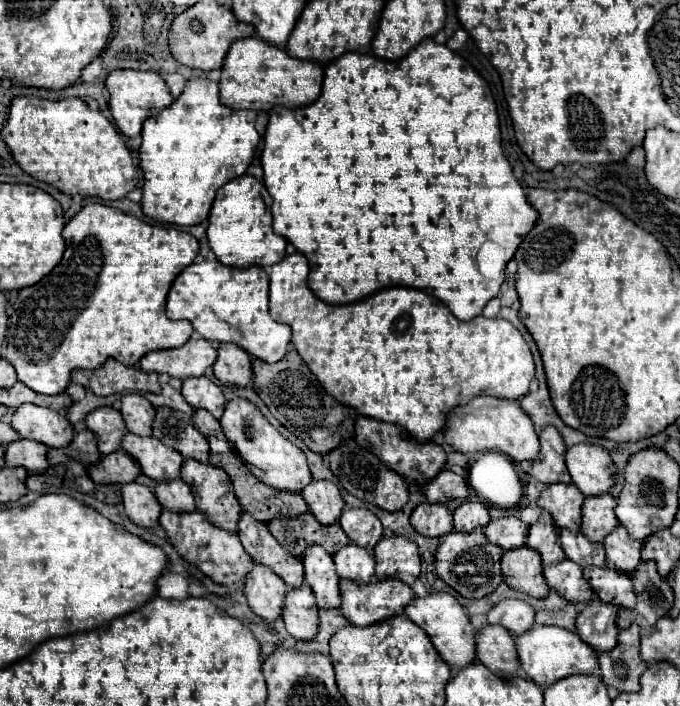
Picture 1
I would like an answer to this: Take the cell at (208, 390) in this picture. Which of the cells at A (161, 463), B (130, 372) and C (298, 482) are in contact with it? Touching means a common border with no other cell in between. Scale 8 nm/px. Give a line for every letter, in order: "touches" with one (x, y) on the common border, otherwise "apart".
A: apart
B: apart
C: touches (223, 410)

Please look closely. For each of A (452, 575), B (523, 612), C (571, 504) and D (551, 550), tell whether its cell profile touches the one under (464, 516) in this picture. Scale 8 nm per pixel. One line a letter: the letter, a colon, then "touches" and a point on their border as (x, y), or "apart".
A: touches (469, 531)
B: apart
C: apart
D: apart

